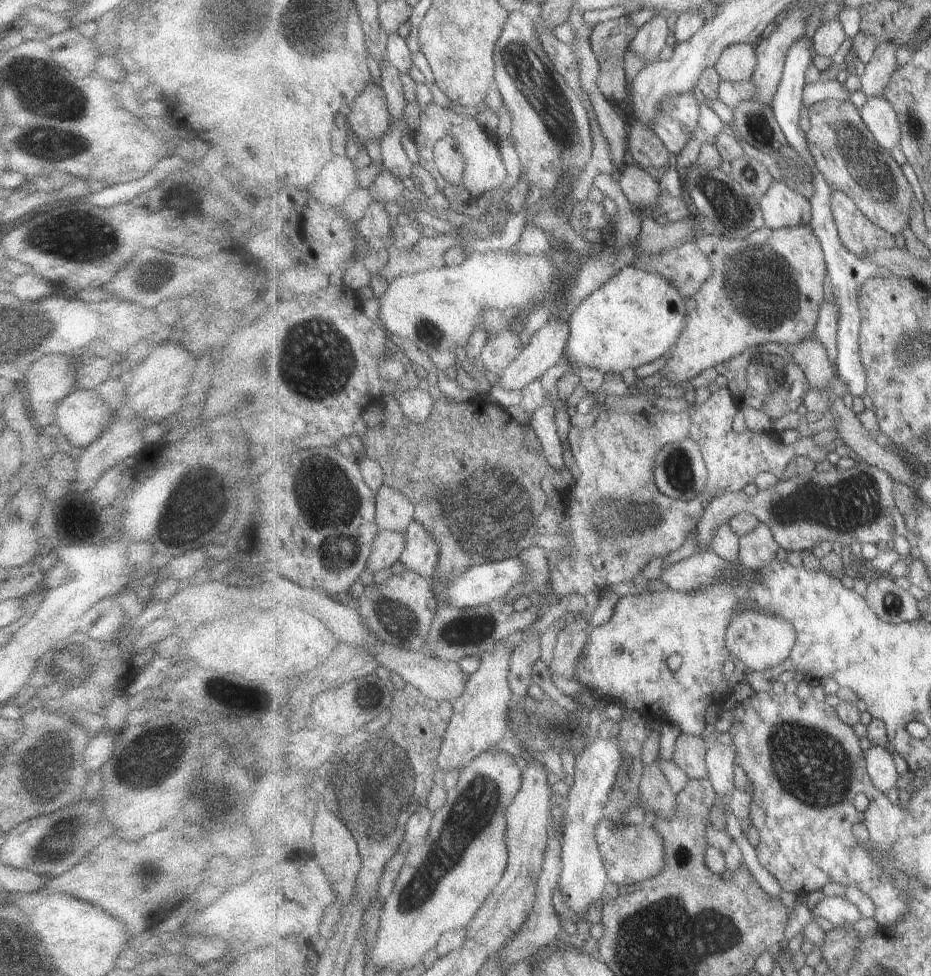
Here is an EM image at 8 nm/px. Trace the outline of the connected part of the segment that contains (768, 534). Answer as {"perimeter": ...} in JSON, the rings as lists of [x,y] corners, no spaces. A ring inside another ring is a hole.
{"perimeter":[[[761,523],[749,534],[740,537],[740,564],[743,568],[760,571],[777,559],[779,543],[768,524]]]}

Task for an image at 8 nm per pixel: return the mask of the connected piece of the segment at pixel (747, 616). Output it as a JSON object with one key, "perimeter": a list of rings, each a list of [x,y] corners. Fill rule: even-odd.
{"perimeter":[[[763,608],[739,609],[731,618],[725,646],[745,666],[754,671],[764,671],[784,661],[796,644],[796,628],[777,615],[768,615]]]}

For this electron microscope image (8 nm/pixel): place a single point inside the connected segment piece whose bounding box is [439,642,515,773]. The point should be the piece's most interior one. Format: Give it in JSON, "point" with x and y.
{"point":[480,720]}

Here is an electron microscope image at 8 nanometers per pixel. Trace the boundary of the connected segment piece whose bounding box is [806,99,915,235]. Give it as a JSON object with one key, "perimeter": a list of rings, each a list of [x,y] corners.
{"perimeter":[[[825,99],[814,104],[809,112],[811,126],[806,133],[809,150],[832,190],[846,192],[871,222],[891,234],[899,234],[912,226],[913,186],[901,165],[893,160],[890,150],[877,142],[860,109],[850,101]]]}

